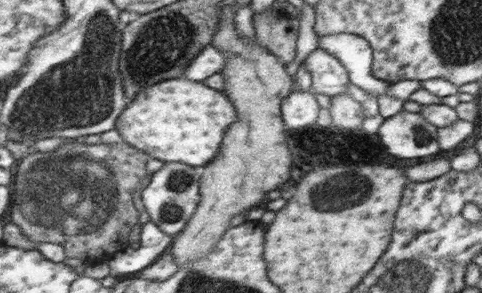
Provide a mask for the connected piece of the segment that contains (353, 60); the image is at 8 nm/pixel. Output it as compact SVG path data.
M334 33L319 37L319 47L328 50L348 73L349 83L355 85L373 96L386 93L388 84L386 81L376 80L371 75L372 55L371 47L358 35L352 33Z

